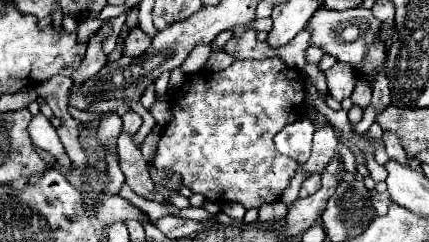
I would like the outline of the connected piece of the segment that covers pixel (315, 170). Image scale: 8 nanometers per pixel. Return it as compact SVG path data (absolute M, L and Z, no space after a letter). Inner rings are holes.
M325 124L323 128L315 130L311 158L303 164L305 176L321 174L325 166L335 158L335 152L337 152L337 132L331 128L331 124Z

